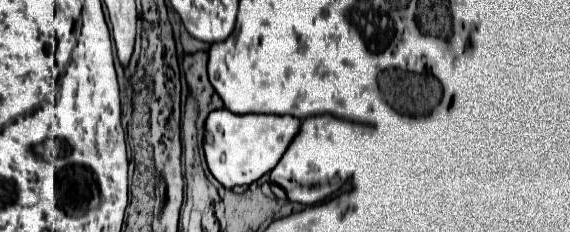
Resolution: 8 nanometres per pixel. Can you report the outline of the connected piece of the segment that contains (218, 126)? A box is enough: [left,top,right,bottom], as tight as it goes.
[203,110,301,190]

